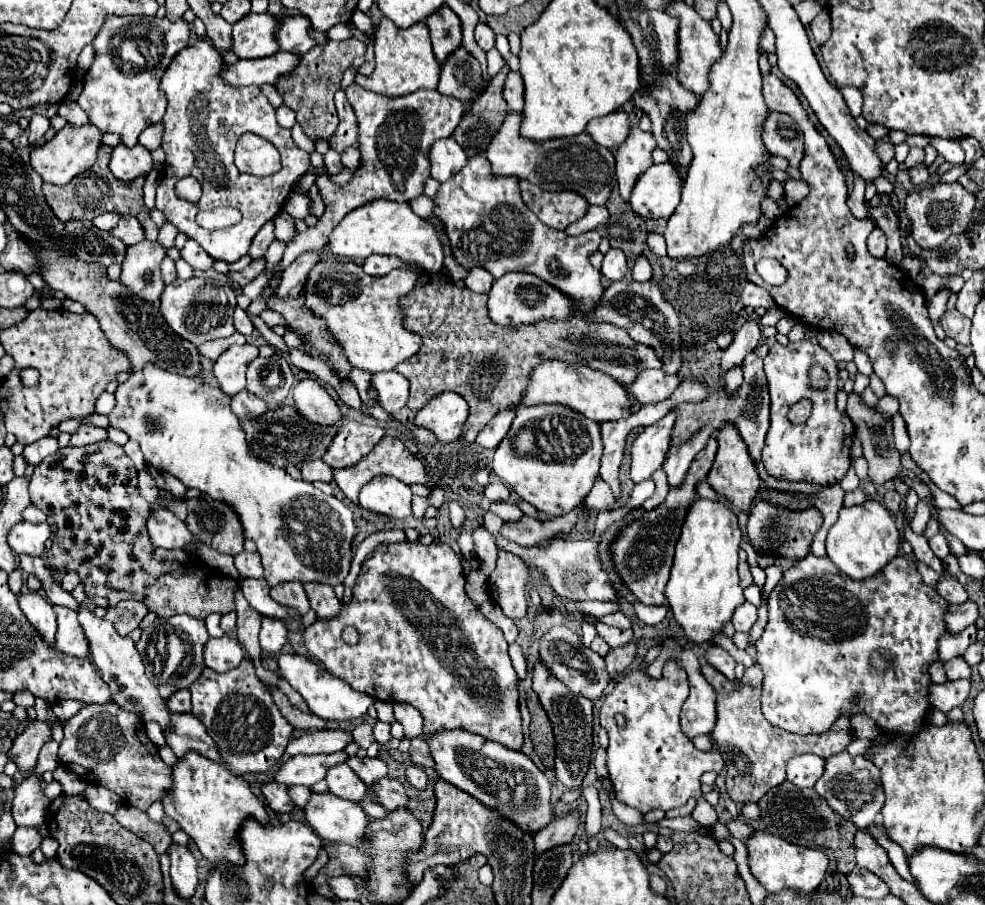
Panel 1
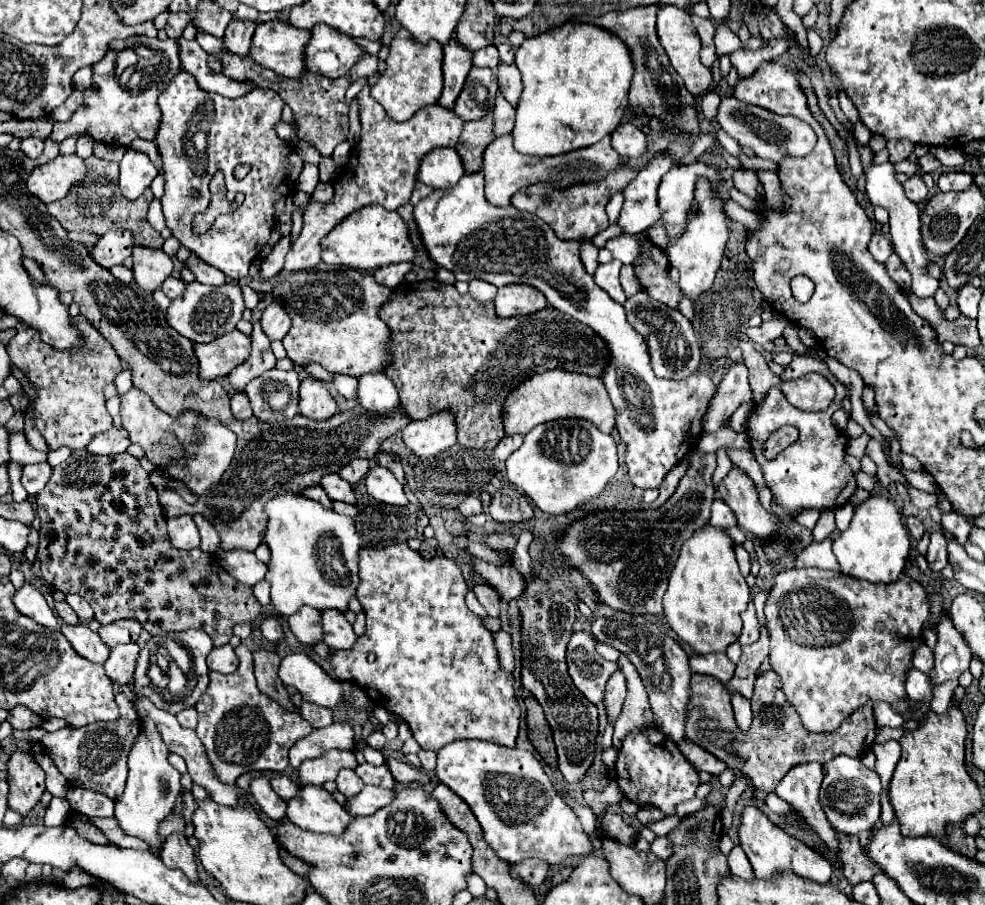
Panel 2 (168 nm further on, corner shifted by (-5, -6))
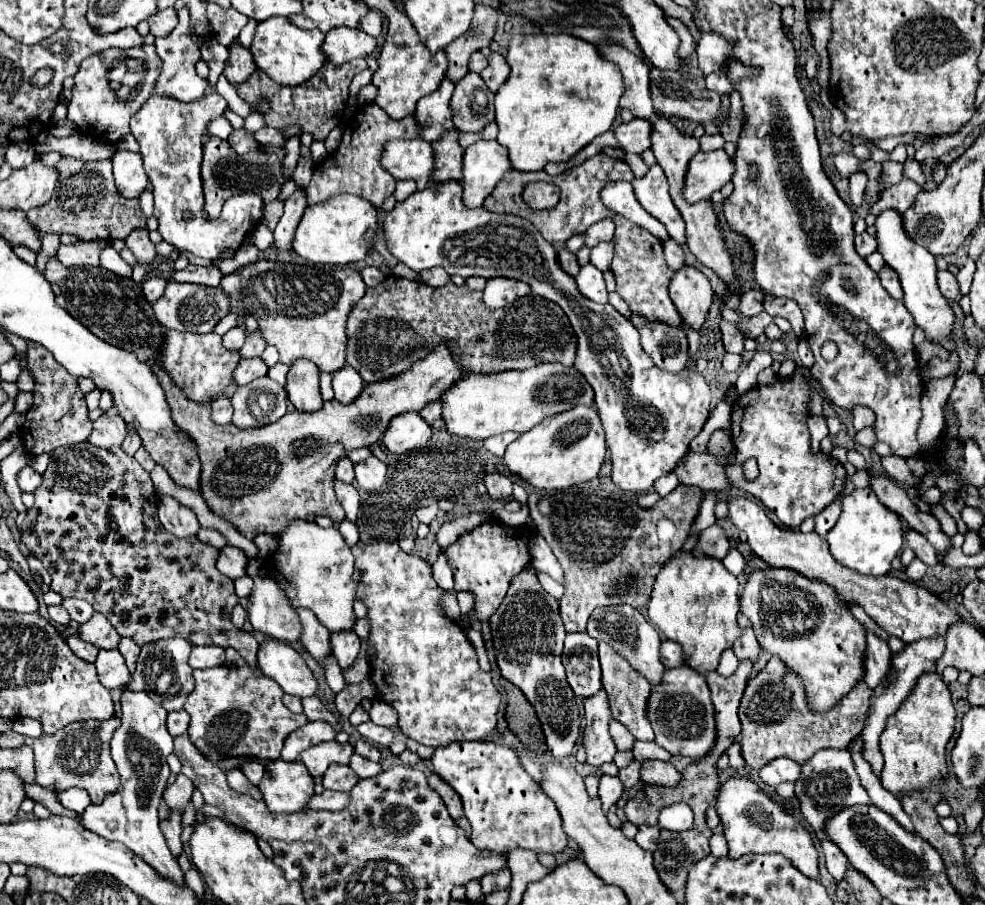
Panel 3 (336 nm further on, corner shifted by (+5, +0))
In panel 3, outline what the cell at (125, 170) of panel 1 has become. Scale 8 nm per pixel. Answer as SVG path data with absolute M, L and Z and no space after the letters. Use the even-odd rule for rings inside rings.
M117 150L113 156L113 178L117 192L125 198L139 198L149 186L147 172L143 170L143 158L137 152Z

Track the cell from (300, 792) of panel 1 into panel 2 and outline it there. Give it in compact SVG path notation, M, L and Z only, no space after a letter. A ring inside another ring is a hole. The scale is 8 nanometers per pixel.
M283 774L271 778L271 788L273 788L283 800L291 800L293 796L299 794L299 786L297 786L291 778L287 778L287 776L283 776Z

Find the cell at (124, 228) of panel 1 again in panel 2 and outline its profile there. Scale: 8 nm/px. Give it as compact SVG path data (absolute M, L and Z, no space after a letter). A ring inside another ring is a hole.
M111 230L93 246L91 256L93 260L97 260L99 266L111 268L115 264L123 264L123 260L131 256L131 248L133 248L131 232Z

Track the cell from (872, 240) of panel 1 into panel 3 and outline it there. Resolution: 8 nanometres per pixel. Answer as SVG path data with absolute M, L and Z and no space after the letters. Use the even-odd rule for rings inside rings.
M863 232L859 236L855 236L855 250L861 258L867 258L869 254L873 254L877 250L877 242L875 242L875 236Z

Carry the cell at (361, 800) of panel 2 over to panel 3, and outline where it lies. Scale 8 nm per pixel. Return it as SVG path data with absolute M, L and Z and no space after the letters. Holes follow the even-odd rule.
M325 790L323 794L315 794L313 802L309 802L307 808L313 810L329 810L329 812L337 812L347 808L351 802L351 794L349 792L335 792L335 790Z

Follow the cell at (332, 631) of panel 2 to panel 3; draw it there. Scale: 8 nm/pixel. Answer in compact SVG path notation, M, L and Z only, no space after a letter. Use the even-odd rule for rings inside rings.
M353 630L331 632L331 652L337 656L341 668L347 668L359 654L359 636Z

